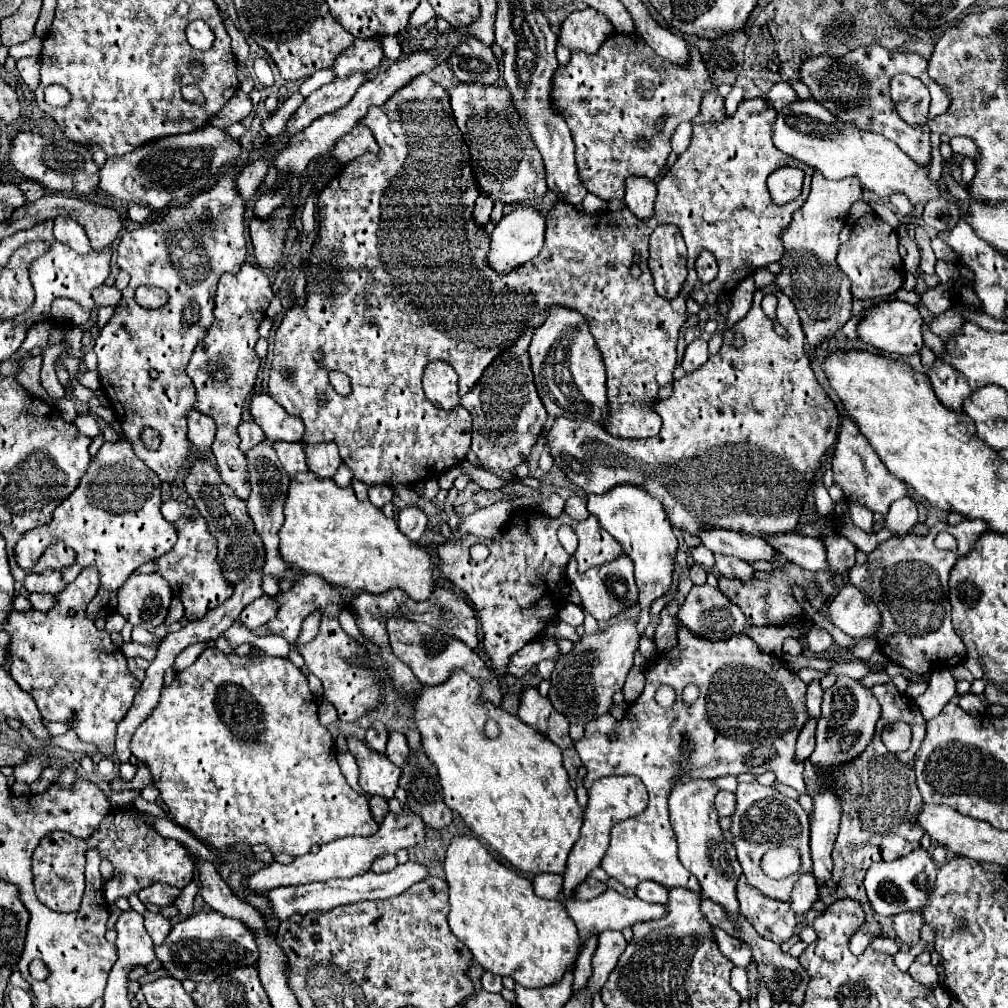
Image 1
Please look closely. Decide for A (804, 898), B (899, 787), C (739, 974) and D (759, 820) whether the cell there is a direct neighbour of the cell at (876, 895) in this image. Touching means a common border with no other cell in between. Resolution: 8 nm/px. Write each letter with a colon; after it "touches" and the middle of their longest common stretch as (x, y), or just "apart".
A: apart
B: touches (881, 861)
C: apart
D: apart

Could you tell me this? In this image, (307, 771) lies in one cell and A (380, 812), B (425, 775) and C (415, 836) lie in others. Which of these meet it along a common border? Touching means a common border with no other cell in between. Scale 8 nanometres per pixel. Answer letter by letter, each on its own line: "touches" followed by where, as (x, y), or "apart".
A: touches (370, 811)
B: apart
C: touches (351, 835)

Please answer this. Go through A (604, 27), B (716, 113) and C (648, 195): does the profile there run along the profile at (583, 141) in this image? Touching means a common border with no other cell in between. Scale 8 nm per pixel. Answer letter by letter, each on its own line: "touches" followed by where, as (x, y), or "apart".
A: touches (597, 49)
B: touches (700, 104)
C: touches (634, 176)

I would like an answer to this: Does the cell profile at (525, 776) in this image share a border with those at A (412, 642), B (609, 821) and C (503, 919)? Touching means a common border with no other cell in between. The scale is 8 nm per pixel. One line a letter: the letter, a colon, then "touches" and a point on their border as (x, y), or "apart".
A: touches (474, 679)
B: touches (574, 843)
C: touches (518, 871)

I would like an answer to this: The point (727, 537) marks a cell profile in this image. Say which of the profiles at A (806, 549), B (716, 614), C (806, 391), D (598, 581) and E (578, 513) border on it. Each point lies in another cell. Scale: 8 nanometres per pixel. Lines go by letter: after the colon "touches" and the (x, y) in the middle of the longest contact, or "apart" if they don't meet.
A: touches (769, 545)
B: apart
C: touches (727, 528)
D: apart
E: apart

